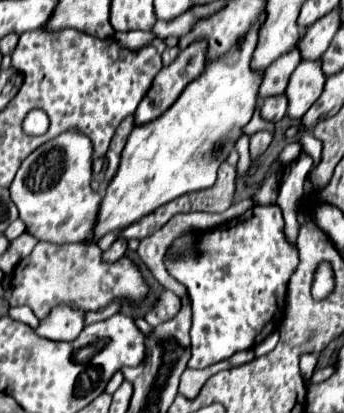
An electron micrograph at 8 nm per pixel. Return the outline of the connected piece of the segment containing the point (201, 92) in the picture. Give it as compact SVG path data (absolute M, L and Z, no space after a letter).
M251 32L239 48L209 64L159 120L145 124L145 128L133 128L121 152L119 168L101 200L93 236L85 244L97 244L105 234L125 230L159 206L215 184L221 160L229 156L243 134L243 126L255 112L257 88L261 84L261 74L251 70L255 44L257 32Z

